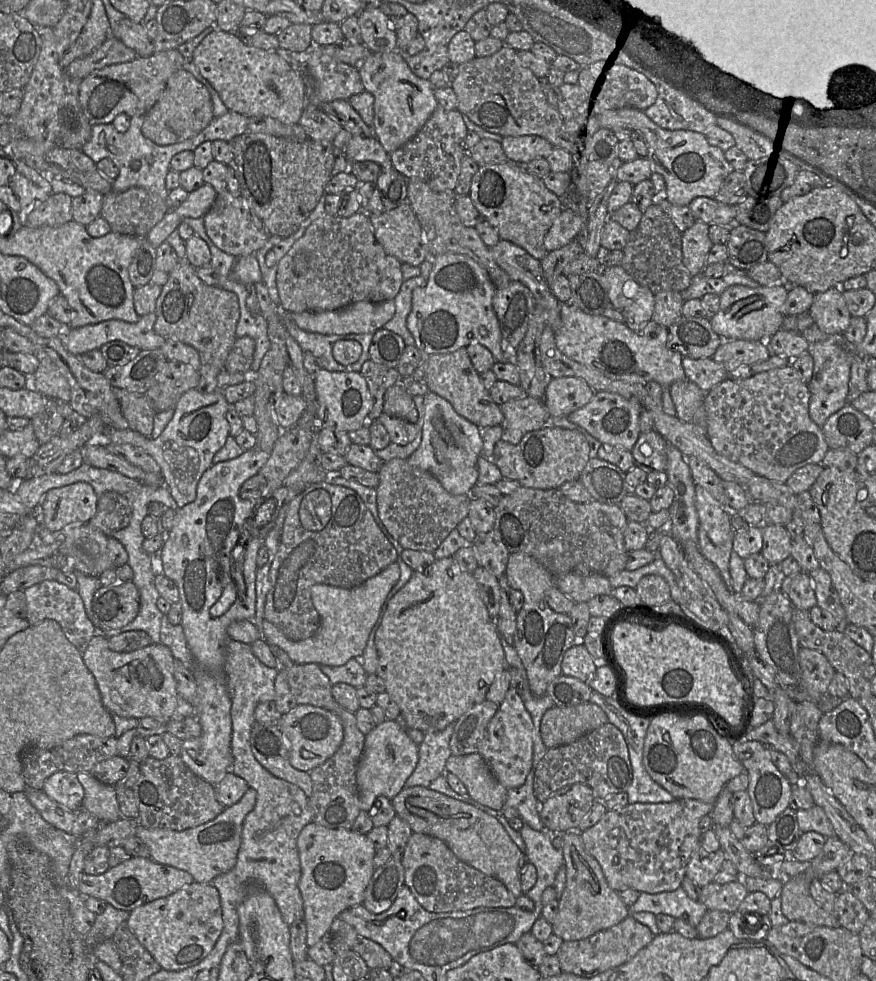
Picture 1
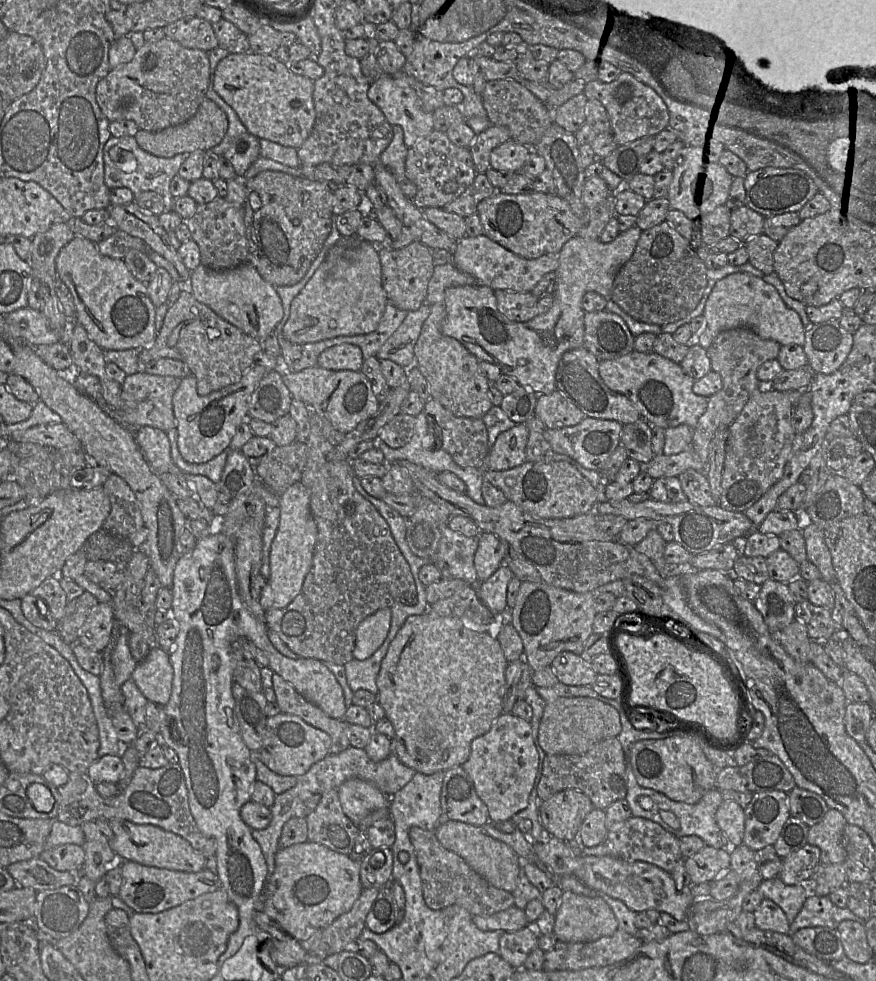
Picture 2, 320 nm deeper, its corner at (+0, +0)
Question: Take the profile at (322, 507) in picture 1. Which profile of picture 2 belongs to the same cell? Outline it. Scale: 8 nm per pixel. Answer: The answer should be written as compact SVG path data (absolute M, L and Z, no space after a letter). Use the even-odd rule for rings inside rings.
M318 413L310 416L310 434L306 441L307 461L300 482L310 491L310 510L317 525L317 540L313 553L312 567L303 581L300 593L286 607L265 611L265 619L268 629L277 633L292 652L302 658L314 658L320 660L321 662L330 662L336 665L344 665L354 659L353 649L355 646L355 633L359 623L362 620L381 608L391 608L396 602L401 602L407 606L414 605L416 603L416 589L410 567L398 549L387 522L375 509L375 507L370 502L365 500L355 489L353 484L354 474L350 466L350 460L327 460L328 453L338 446L344 437L345 434L336 430L327 418L320 416Z

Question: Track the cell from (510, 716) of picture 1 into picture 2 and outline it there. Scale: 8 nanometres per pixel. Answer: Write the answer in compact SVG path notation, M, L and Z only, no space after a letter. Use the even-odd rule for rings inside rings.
M502 713L486 734L472 741L469 759L462 767L472 779L477 795L487 806L490 822L497 824L511 820L515 814L528 807L538 763L539 755L532 737L531 723L512 713Z

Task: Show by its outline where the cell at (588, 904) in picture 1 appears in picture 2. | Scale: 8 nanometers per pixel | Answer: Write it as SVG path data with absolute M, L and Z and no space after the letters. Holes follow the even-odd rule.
M563 892L553 931L558 941L592 942L612 936L617 929L618 920L602 897Z

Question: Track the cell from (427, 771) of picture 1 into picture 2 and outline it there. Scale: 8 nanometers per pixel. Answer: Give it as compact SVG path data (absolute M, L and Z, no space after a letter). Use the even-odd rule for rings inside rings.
M416 772L412 779L390 798L390 816L394 825L398 818L403 821L404 814L410 824L424 830L435 831L436 827L449 820L441 809L441 790L444 772L430 775Z

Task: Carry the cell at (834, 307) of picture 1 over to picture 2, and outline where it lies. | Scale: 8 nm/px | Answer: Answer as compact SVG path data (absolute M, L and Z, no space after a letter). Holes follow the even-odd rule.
M839 320L812 324L805 331L804 351L815 373L831 374L841 367L853 346L853 334L845 330Z

